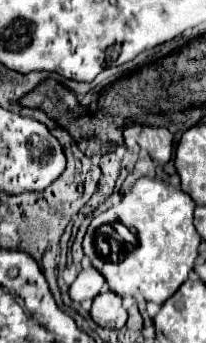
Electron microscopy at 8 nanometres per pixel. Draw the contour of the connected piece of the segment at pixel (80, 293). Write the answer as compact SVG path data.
M89 267L81 271L79 277L73 281L73 285L69 287L69 295L77 303L93 301L101 293L103 285L105 285L105 277L95 267Z

